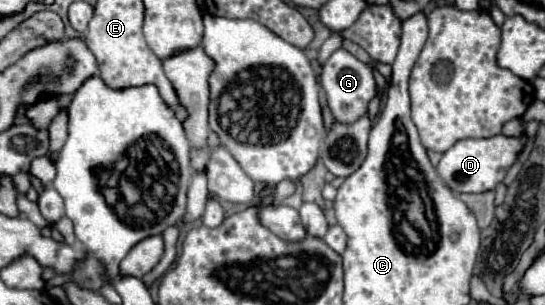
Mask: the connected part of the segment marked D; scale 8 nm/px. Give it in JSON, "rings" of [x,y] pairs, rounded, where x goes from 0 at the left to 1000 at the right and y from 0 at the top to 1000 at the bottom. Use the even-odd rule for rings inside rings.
{"rings":[[[910,439],[903,452],[844,459],[826,492],[818,492],[818,505],[811,505],[811,525],[804,538],[804,570],[818,597],[818,610],[826,610],[826,623],[837,636],[903,623],[903,616],[910,616],[910,603],[917,603],[925,590],[928,551],[936,551],[950,525],[965,466],[969,466],[965,439],[947,446],[947,452]]]}

